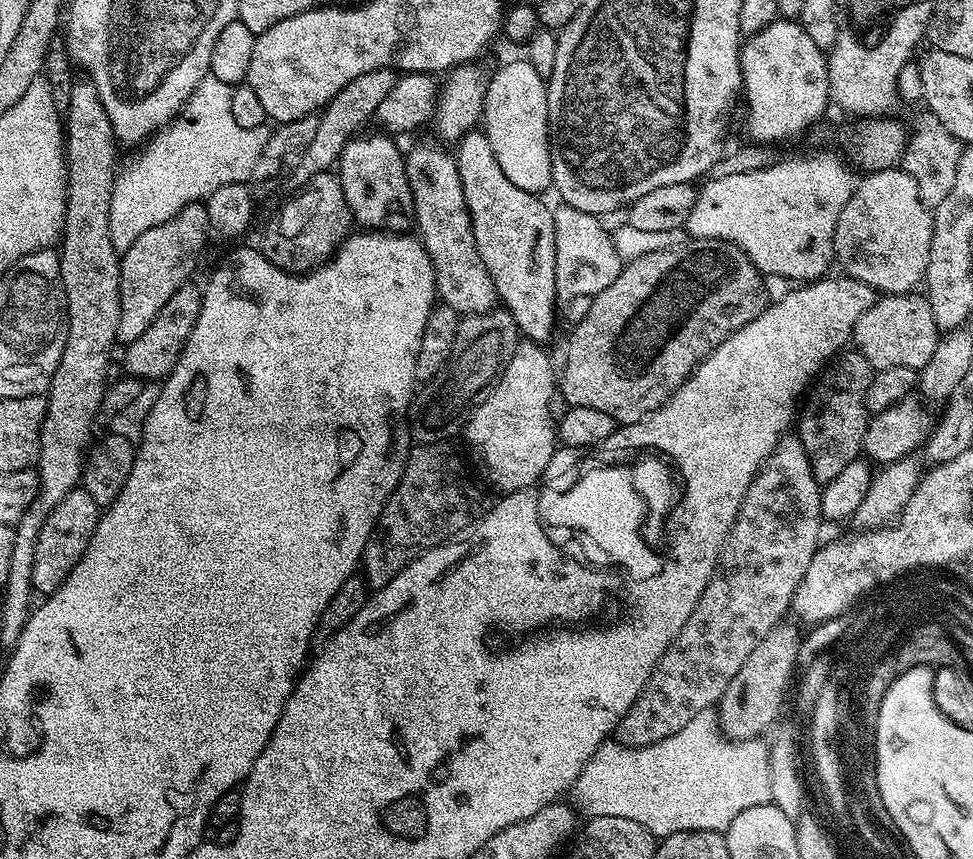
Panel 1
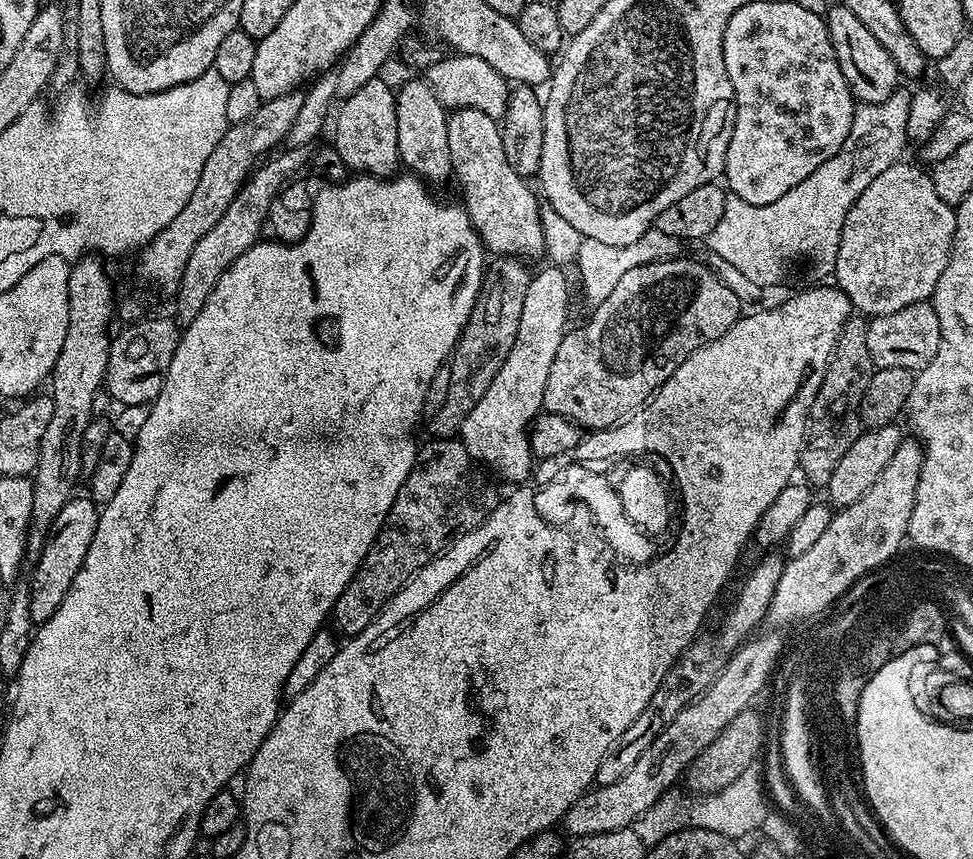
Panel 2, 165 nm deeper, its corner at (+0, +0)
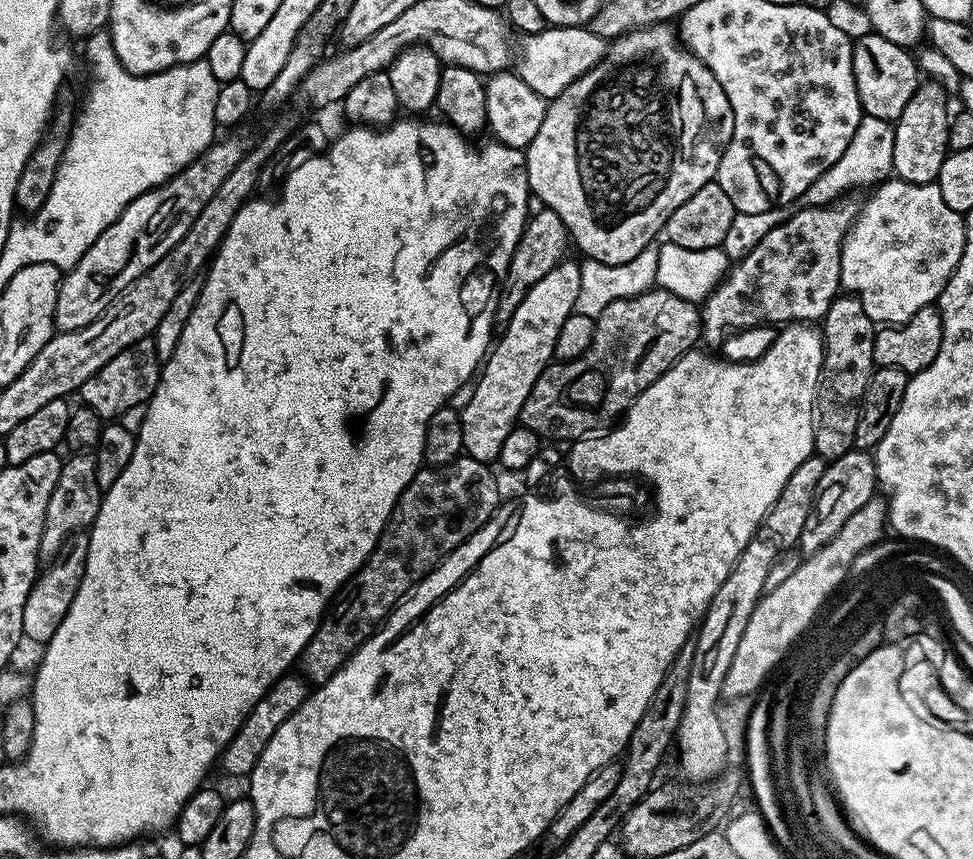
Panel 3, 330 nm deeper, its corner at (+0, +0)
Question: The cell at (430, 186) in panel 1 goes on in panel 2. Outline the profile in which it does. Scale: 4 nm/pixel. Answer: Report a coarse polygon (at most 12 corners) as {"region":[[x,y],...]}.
{"region":[[427,79],[395,89],[398,154],[429,185],[453,179],[449,109]]}

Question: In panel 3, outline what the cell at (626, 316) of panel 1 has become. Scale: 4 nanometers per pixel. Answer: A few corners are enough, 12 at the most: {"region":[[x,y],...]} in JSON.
{"region":[[656,286],[610,303],[519,423],[607,430],[701,343],[701,309]]}

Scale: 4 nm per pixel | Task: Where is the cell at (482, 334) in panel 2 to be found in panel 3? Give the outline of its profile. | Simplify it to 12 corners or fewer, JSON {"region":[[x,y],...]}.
{"region":[[545,207],[529,215],[496,303],[510,322],[538,278],[570,248],[568,227]]}

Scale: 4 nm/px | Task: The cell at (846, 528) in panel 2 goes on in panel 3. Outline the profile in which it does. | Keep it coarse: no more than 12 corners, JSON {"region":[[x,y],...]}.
{"region":[[869,500],[760,597],[723,695],[751,697],[879,545],[887,503]]}

